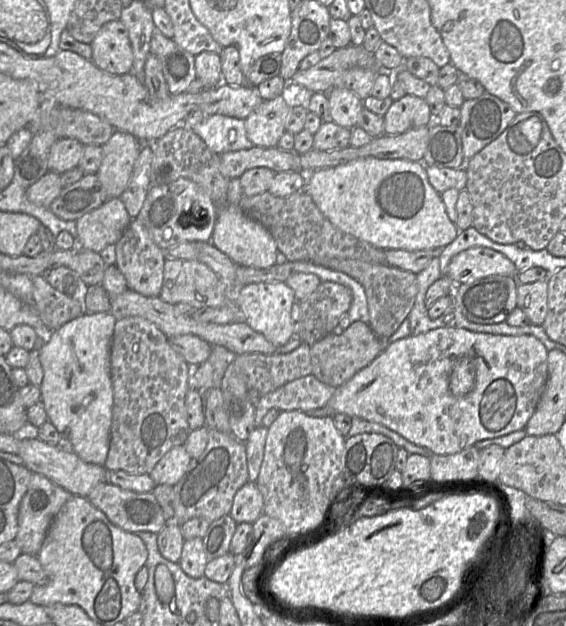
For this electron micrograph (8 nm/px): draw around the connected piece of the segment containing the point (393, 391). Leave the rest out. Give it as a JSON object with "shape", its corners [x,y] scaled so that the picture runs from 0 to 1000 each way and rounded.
{"shape":[[[772,524],[742,535],[723,535],[694,548],[680,548],[671,565],[620,605],[595,618],[576,649],[590,660],[613,661],[682,681],[730,709],[746,712],[770,727],[795,727],[837,712],[843,706],[892,696],[928,684],[942,663],[968,604],[968,559],[940,535],[899,537],[841,532],[818,524]]]}

